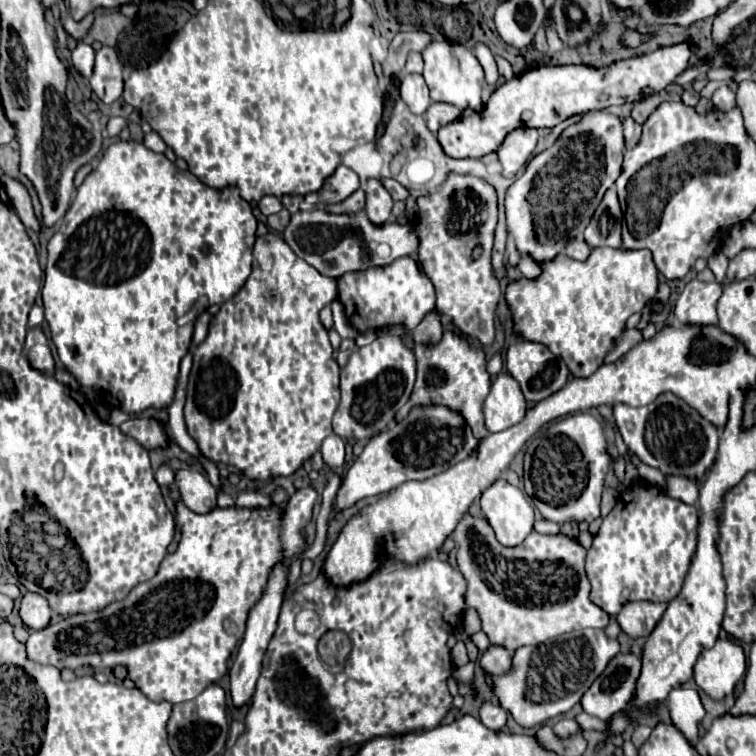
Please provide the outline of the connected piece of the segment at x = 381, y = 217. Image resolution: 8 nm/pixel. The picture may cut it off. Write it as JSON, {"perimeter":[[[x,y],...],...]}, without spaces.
{"perimeter":[[[380,178],[366,180],[366,214],[374,224],[388,222],[392,218],[392,198],[388,190],[382,186]]]}

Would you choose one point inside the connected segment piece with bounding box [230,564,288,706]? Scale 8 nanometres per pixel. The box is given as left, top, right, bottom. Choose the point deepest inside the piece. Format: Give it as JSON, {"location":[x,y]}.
{"location":[261,624]}

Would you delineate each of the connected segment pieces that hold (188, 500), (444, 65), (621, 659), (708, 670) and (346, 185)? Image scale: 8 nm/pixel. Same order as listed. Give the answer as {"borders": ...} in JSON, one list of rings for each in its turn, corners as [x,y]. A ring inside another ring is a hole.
{"borders":[[[[176,470],[174,484],[180,490],[182,502],[196,514],[210,512],[216,508],[216,488],[210,484],[208,477],[199,471]]],[[[432,40],[424,50],[424,80],[430,88],[430,98],[434,102],[448,102],[458,106],[460,110],[464,108],[476,108],[480,110],[484,106],[482,102],[482,86],[484,86],[484,70],[480,62],[476,60],[474,52],[461,43],[452,43],[448,40]]],[[[616,654],[606,670],[584,692],[582,710],[600,720],[610,720],[620,710],[630,710],[634,686],[640,674],[640,658],[634,654]]],[[[718,640],[694,664],[696,684],[714,700],[730,696],[746,674],[746,656],[734,640]]],[[[340,164],[334,174],[330,174],[322,188],[316,192],[310,192],[304,196],[306,202],[310,204],[336,204],[346,200],[352,192],[356,192],[360,188],[360,178],[354,170],[350,170],[348,166]]]]}

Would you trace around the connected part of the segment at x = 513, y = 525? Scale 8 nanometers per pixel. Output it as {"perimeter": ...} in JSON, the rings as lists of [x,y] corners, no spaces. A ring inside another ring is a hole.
{"perimeter":[[[504,478],[496,480],[482,492],[480,506],[496,538],[504,546],[516,546],[532,532],[534,510],[520,492],[520,488],[508,484]]]}

